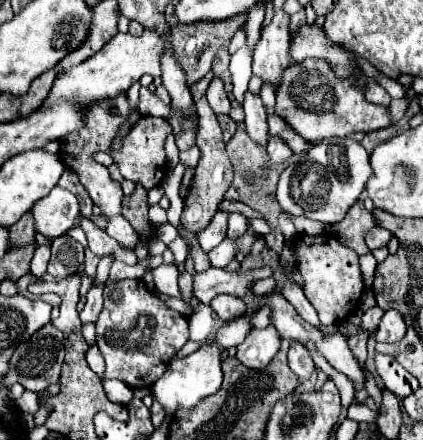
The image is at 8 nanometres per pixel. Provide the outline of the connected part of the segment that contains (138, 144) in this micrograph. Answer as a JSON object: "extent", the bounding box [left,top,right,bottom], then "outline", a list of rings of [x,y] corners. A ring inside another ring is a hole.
{"extent":[113,118,171,188],"outline":[[[143,118],[123,140],[123,146],[113,152],[113,162],[119,166],[119,172],[125,180],[141,182],[145,188],[155,188],[165,176],[165,140],[171,134],[171,126],[163,118]]]}

